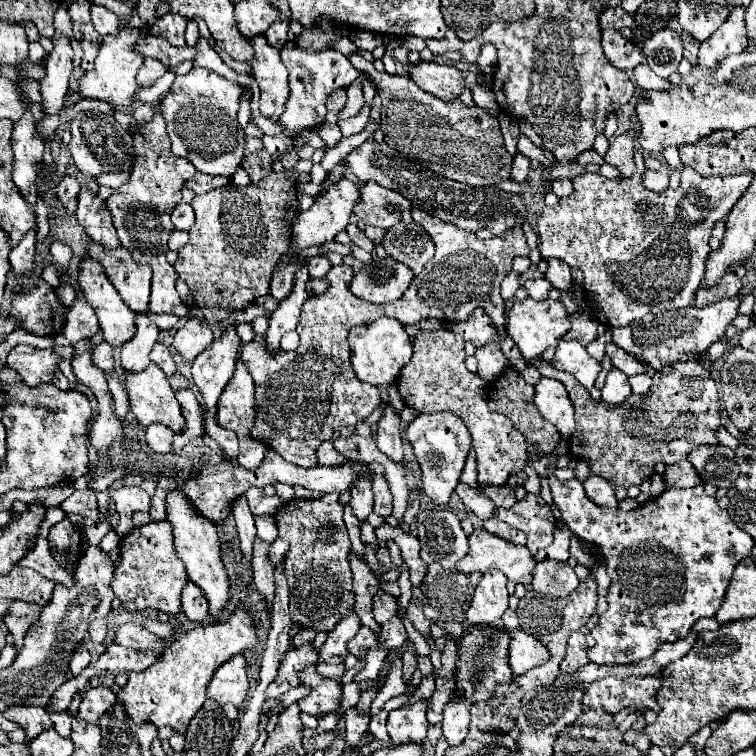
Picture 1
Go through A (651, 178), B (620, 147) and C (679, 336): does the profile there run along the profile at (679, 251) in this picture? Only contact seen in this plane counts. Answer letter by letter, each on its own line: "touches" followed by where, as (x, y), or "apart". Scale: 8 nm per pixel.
A: touches (651, 189)
B: touches (632, 172)
C: touches (650, 313)

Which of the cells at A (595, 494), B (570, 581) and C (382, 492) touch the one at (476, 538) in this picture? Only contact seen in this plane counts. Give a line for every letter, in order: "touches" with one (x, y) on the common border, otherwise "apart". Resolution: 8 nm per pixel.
A: apart
B: touches (532, 572)
C: apart

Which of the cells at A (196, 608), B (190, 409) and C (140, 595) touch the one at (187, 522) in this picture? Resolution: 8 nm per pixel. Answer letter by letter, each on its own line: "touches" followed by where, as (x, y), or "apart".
A: touches (204, 596)
B: apart
C: touches (176, 550)

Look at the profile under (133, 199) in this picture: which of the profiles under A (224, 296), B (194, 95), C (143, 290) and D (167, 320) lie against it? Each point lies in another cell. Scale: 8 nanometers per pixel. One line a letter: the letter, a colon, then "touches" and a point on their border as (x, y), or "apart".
A: touches (176, 271)
B: touches (171, 144)
C: touches (141, 264)
D: touches (166, 313)

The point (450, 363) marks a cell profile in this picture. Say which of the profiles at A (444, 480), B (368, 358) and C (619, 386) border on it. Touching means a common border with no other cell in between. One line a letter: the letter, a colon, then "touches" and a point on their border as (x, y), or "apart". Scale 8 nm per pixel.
A: touches (458, 417)
B: touches (407, 363)
C: apart

